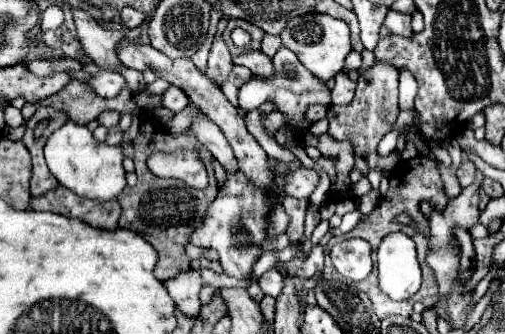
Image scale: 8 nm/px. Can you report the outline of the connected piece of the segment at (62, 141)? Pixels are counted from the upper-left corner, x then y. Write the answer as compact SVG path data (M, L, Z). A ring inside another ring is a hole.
M135 109L131 116L131 126L123 133L122 142L119 145L112 145L112 147L94 139L94 135L84 125L74 125L72 121L62 125L58 131L54 131L48 137L48 141L44 145L44 157L46 157L46 163L48 163L48 169L52 171L52 175L64 187L74 191L78 197L94 199L94 201L116 199L126 187L126 171L122 167L122 159L124 159L122 143L132 142L137 137L142 121L142 110Z

